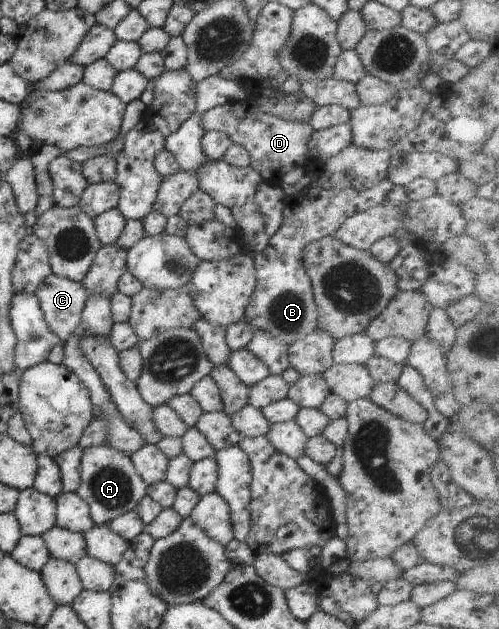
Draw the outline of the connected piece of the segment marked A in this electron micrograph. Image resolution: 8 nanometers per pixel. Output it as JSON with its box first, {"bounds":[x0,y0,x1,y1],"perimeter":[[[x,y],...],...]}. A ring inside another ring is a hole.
{"bounds":[77,446,146,526],"perimeter":[[[93,446],[82,449],[80,484],[77,495],[89,506],[95,526],[110,523],[124,513],[137,510],[146,495],[146,485],[130,457],[110,447]]]}

